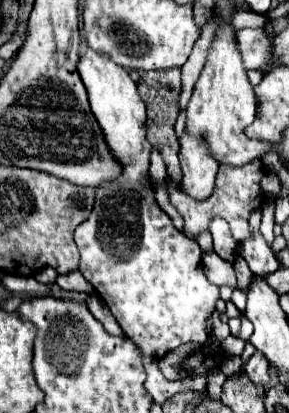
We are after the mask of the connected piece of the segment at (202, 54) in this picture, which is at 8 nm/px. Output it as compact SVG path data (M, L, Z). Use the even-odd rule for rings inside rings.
M210 19L204 27L202 27L202 35L196 41L190 59L182 65L182 93L180 93L180 111L186 109L192 89L196 85L196 79L200 77L200 71L206 63L206 55L208 55L208 47L212 45L212 35L216 33L216 19Z

